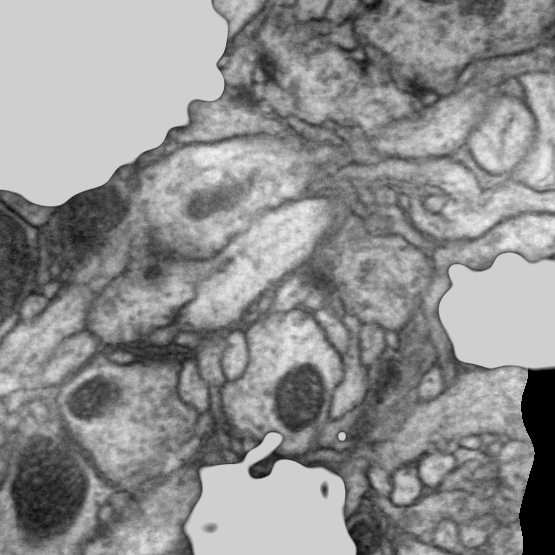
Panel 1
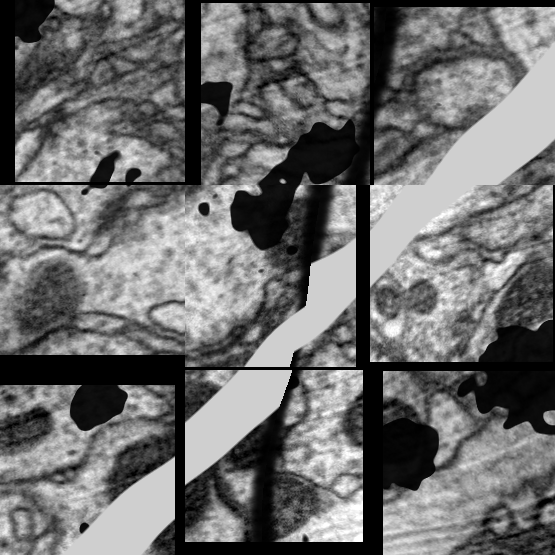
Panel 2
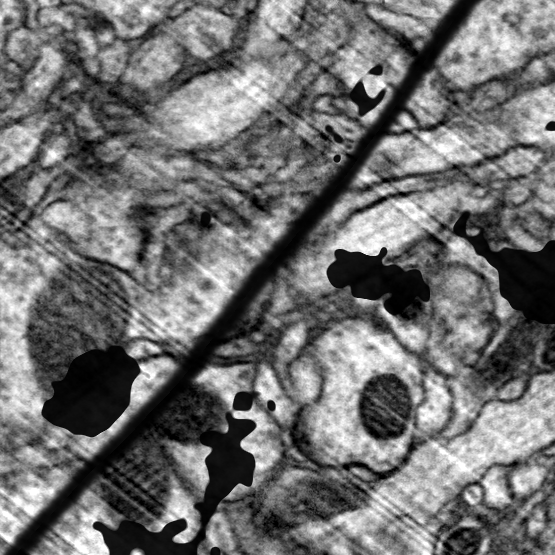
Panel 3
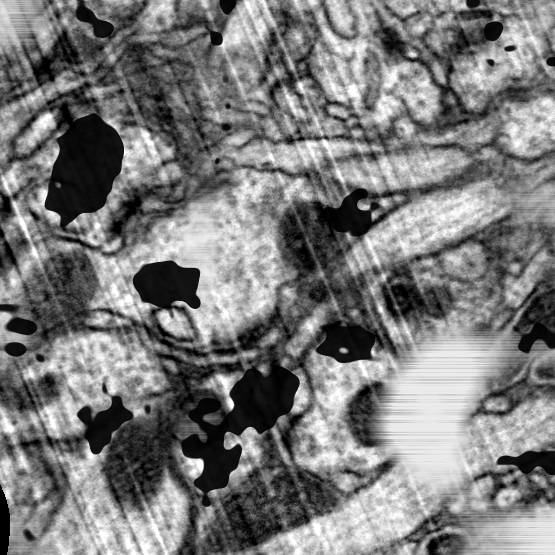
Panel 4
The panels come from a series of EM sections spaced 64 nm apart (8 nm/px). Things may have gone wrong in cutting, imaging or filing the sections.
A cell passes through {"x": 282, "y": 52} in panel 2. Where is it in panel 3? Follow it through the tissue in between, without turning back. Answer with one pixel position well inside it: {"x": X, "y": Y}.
{"x": 335, "y": 31}

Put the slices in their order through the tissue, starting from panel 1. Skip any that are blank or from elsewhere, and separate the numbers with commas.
1, 3, 4, 2

